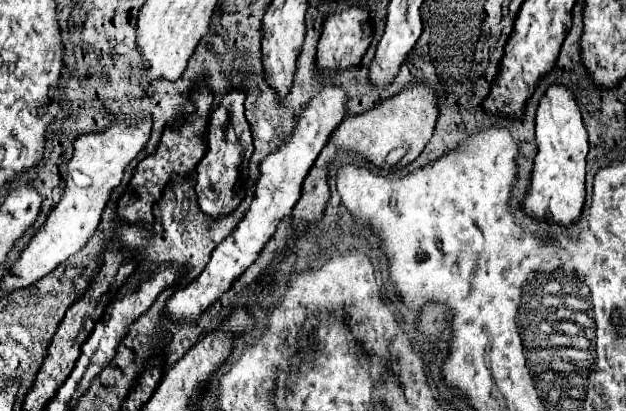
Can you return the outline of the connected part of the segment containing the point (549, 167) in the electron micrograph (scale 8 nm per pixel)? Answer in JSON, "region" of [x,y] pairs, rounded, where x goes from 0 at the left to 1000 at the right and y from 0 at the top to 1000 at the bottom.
{"region":[[[885,202],[866,231],[856,270],[856,353],[859,372],[853,382],[850,450],[834,504],[843,523],[907,547],[927,528],[933,504],[933,426],[939,377],[939,324],[911,212]]]}

